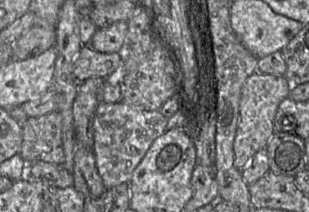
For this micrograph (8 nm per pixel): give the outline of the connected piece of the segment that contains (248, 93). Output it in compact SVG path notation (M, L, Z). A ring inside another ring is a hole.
M256 72L244 83L241 91L239 121L234 139L234 164L243 170L254 154L265 149L274 134L274 120L279 104L289 96L292 84L285 76L275 76Z

